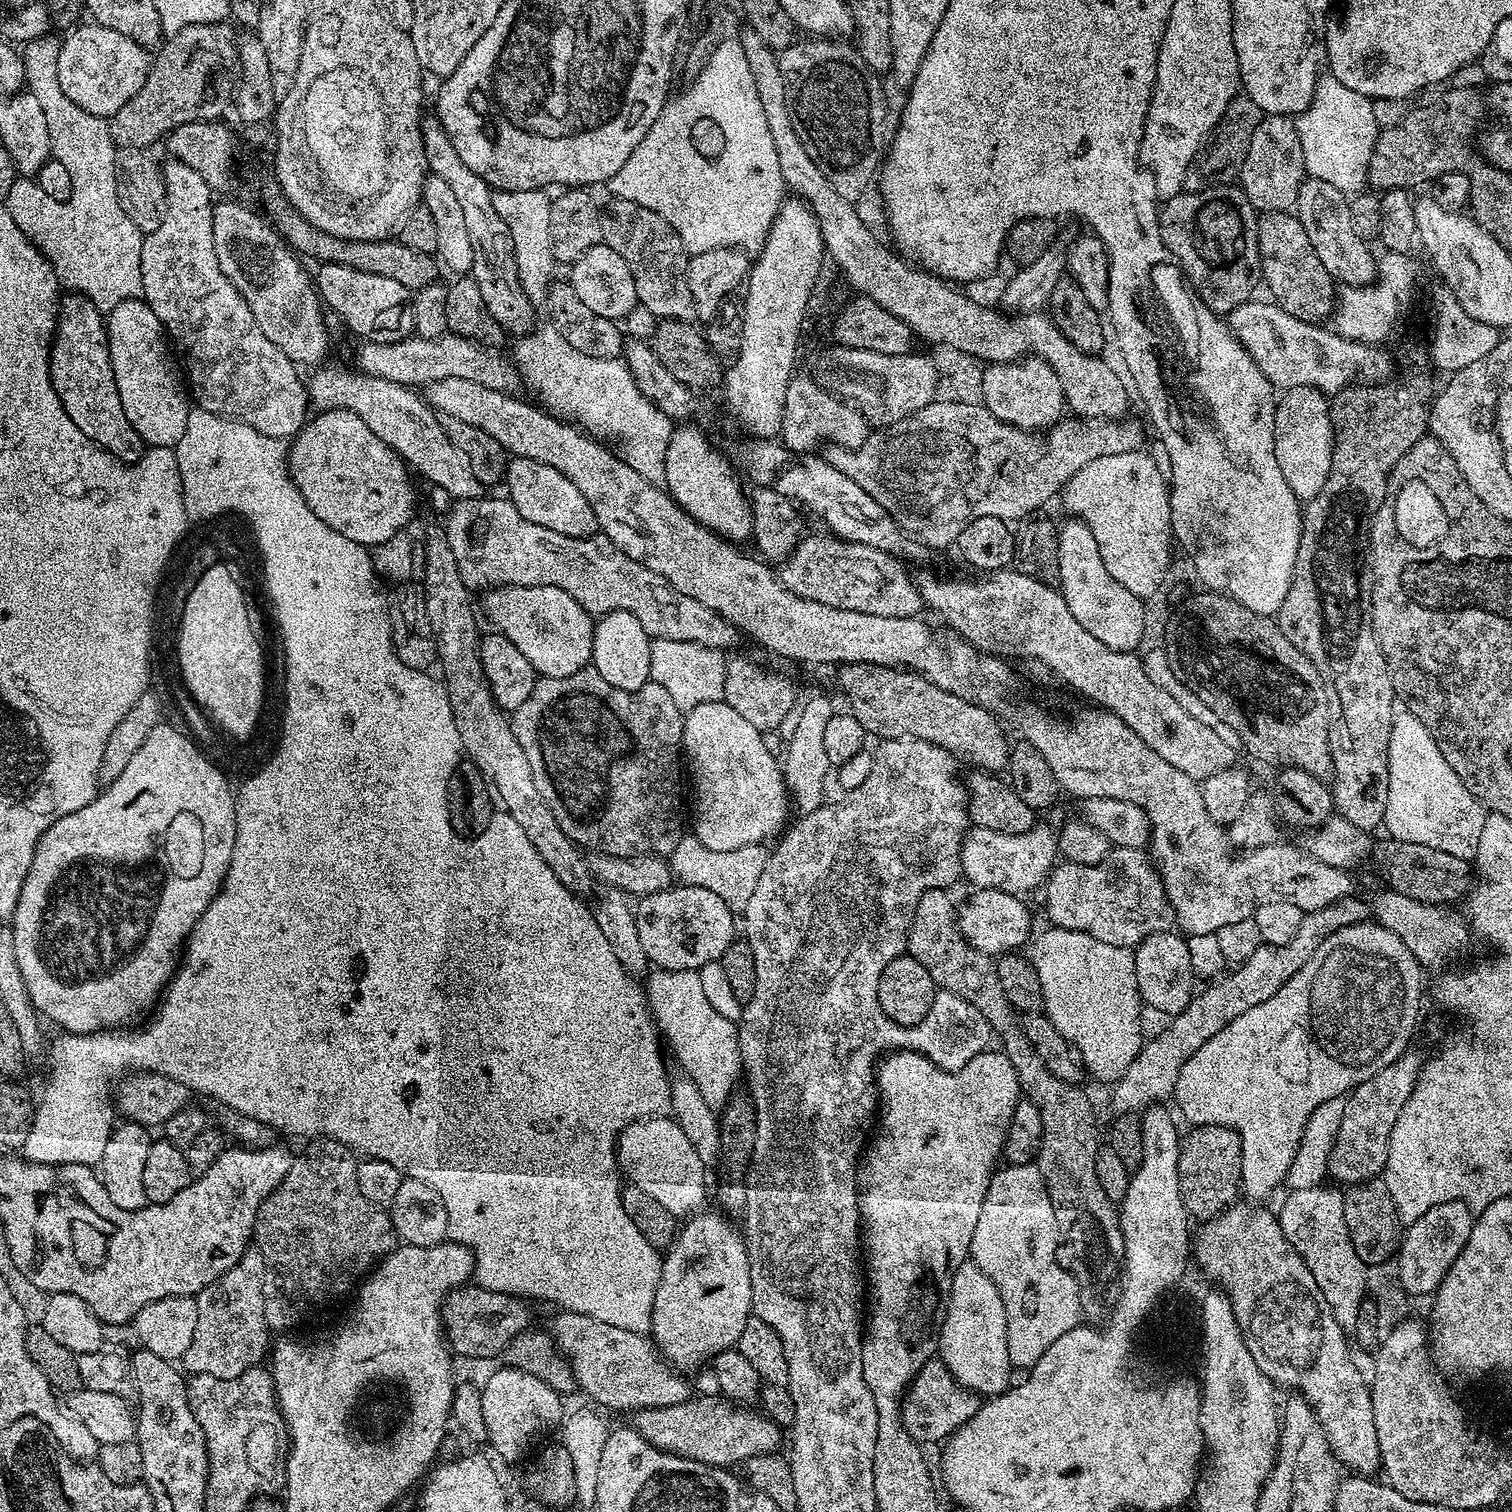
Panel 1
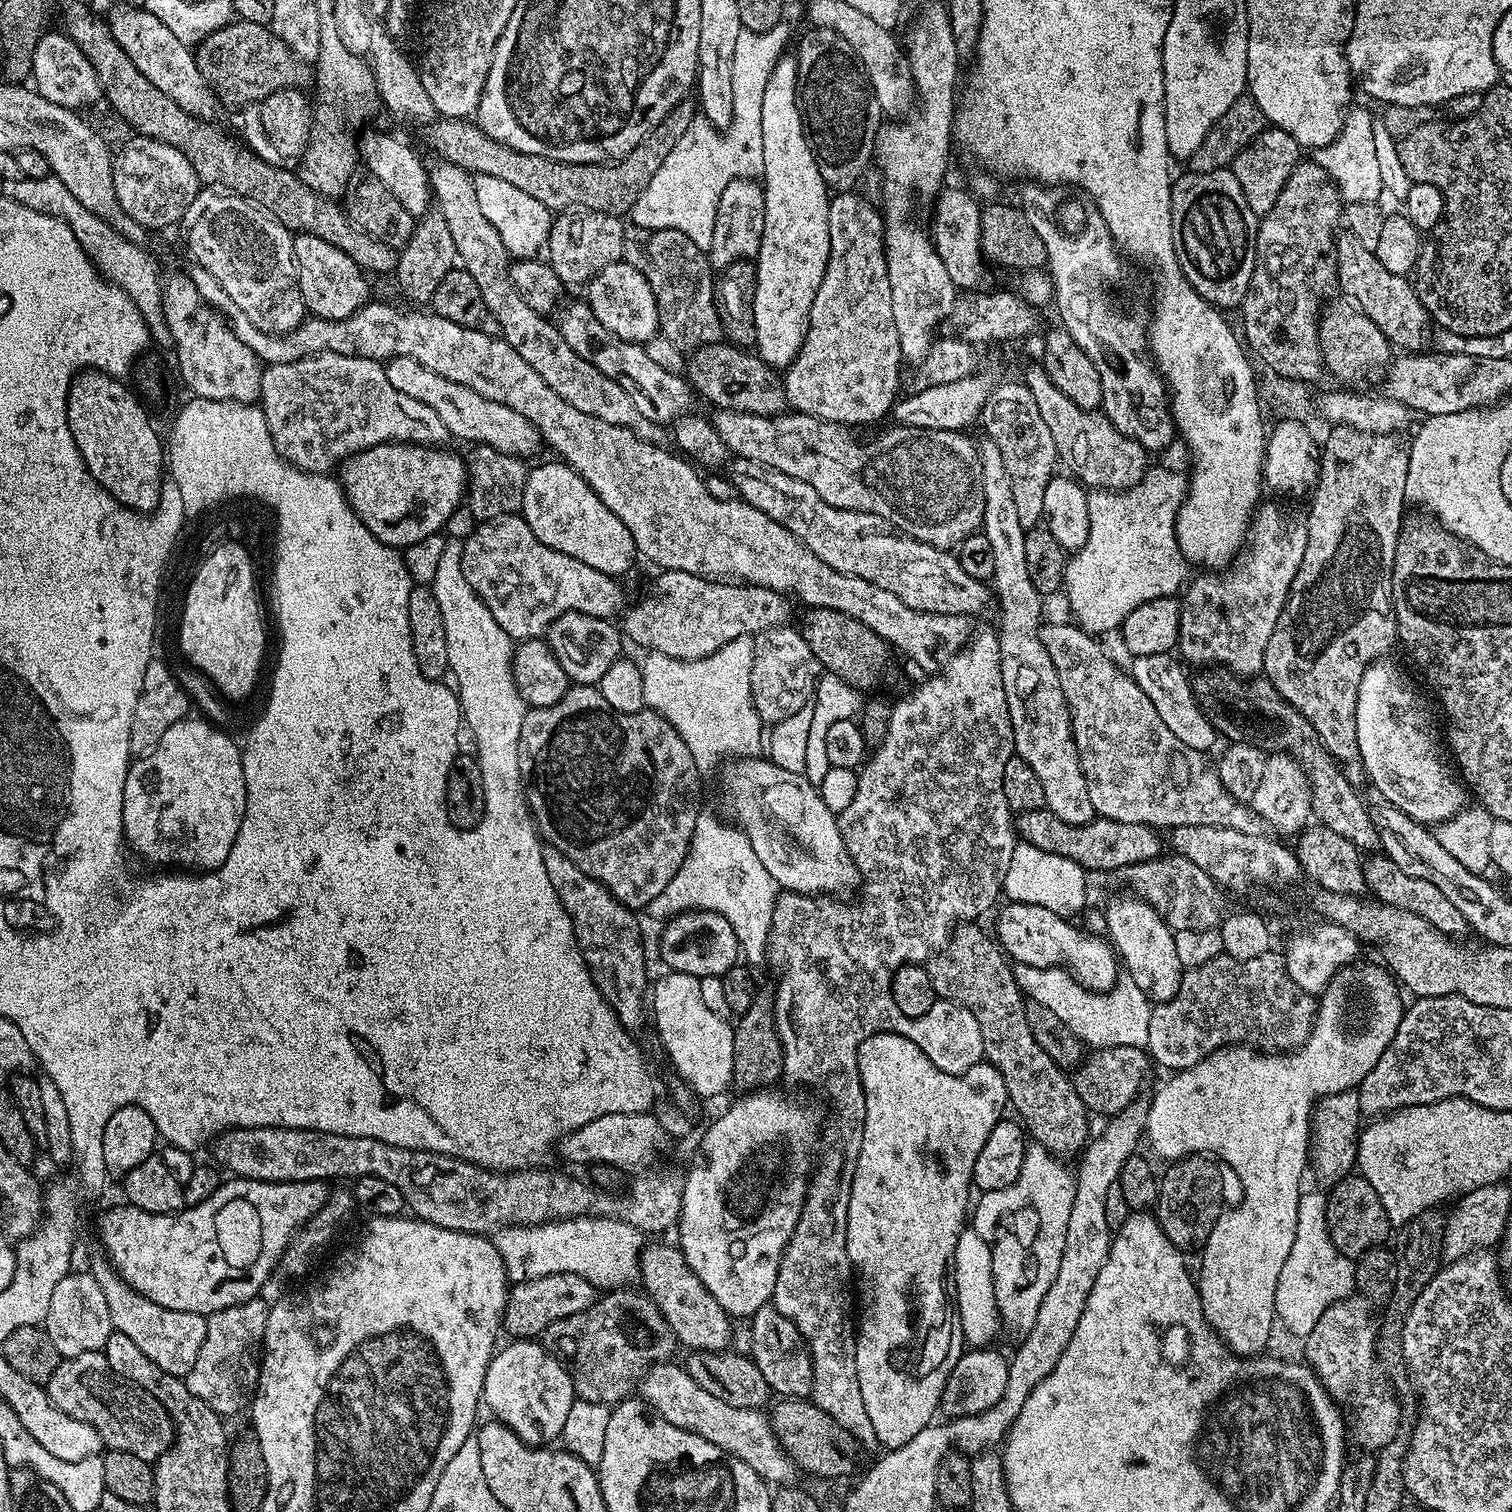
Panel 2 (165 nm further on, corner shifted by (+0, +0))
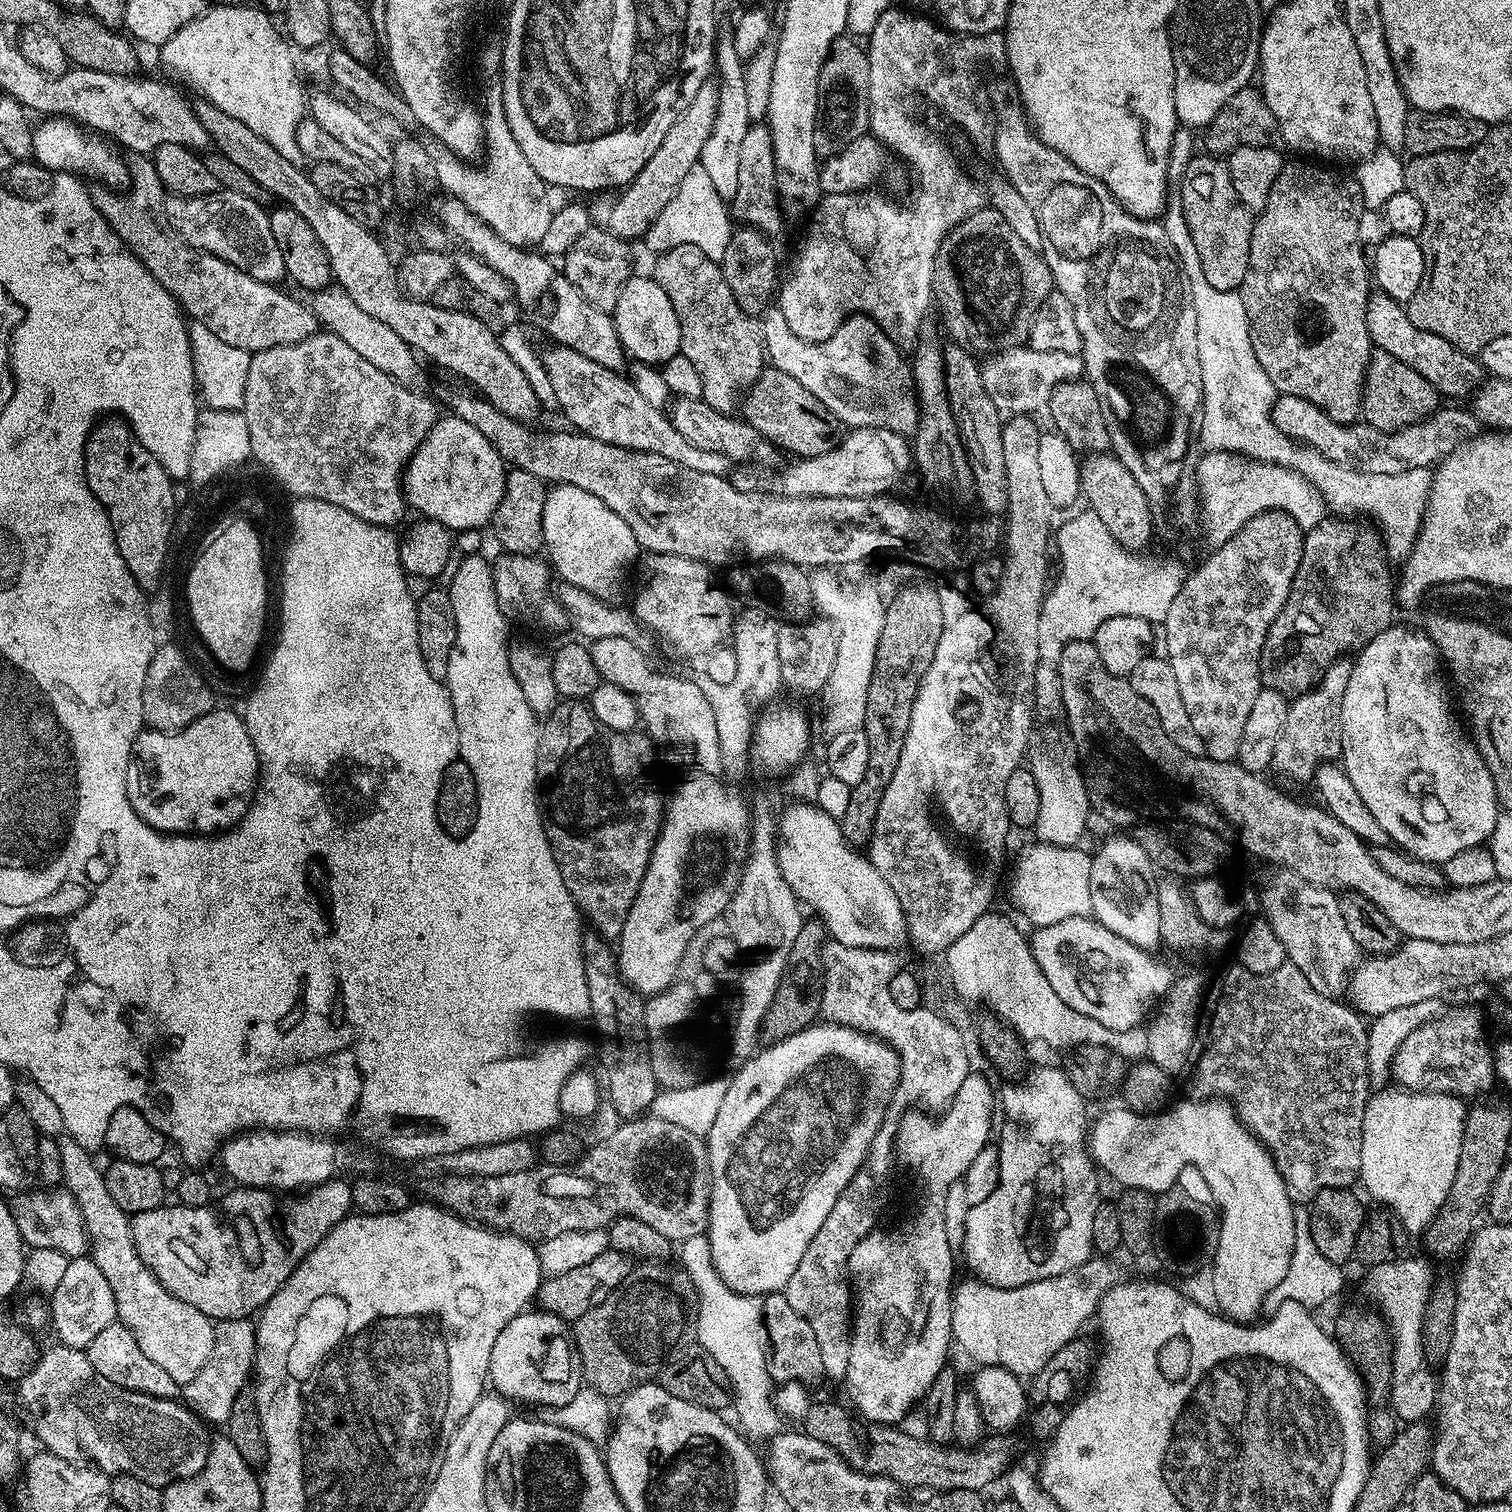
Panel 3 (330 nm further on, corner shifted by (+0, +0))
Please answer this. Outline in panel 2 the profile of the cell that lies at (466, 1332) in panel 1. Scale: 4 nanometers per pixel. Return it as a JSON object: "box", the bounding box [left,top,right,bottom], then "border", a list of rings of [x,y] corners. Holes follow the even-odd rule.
{"box":[502,1272,598,1338],"border":[[[559,1272],[522,1280],[511,1285],[508,1305],[504,1307],[502,1328],[512,1338],[536,1338],[543,1334],[550,1322],[558,1322],[558,1318],[570,1318],[570,1314],[586,1310],[597,1298],[598,1289],[578,1274]]]}

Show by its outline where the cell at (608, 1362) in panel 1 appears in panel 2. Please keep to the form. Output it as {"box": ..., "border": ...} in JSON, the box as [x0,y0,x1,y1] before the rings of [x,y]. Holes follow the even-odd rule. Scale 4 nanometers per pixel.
{"box":[638,1362,797,1486],"border":[[[676,1362],[655,1364],[638,1381],[638,1396],[653,1412],[657,1412],[670,1426],[690,1430],[706,1442],[714,1442],[718,1450],[726,1450],[734,1458],[746,1462],[754,1474],[772,1486],[792,1486],[797,1483],[796,1463],[778,1442],[769,1417],[761,1409],[739,1409],[722,1402],[694,1382],[687,1369]]]}

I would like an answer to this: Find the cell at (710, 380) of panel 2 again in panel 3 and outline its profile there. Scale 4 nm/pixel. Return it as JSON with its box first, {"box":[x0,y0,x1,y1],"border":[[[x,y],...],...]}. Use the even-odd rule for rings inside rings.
{"box":[742,367,837,458],"border":[[[765,367],[760,377],[752,387],[744,392],[742,397],[742,419],[765,440],[776,445],[777,449],[794,452],[798,458],[821,456],[826,454],[837,443],[837,421],[832,413],[806,390],[796,378],[777,368]]]}

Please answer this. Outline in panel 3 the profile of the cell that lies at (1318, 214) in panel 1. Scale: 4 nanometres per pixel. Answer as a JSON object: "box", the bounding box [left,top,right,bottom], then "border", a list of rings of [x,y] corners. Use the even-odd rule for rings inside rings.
{"box":[1366,290,1486,397],"border":[[[1376,290],[1369,295],[1366,326],[1373,345],[1379,351],[1394,354],[1398,362],[1406,362],[1406,366],[1422,374],[1441,397],[1471,397],[1485,379],[1486,372],[1479,359],[1467,352],[1459,352],[1453,344],[1446,342],[1446,338],[1438,338],[1438,334],[1418,330],[1414,322],[1410,322],[1407,307],[1384,292]]]}

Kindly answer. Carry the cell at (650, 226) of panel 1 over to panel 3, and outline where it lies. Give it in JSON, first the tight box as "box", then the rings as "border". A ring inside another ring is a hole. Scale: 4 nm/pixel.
{"box":[650,244,766,415],"border":[[[693,244],[674,246],[670,250],[659,253],[655,257],[656,265],[650,269],[653,280],[666,290],[666,298],[670,298],[670,306],[674,306],[674,314],[678,314],[680,327],[680,354],[690,358],[702,383],[704,403],[719,413],[731,415],[738,407],[744,392],[760,377],[766,367],[766,349],[758,335],[753,321],[740,309],[734,294],[730,294],[730,286],[726,286],[726,278],[722,274],[717,261],[706,258],[702,250]]]}

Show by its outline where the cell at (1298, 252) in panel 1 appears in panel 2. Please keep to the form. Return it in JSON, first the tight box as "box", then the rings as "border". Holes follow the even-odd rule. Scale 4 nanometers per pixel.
{"box":[1318,298,1394,386],"border":[[[1344,298],[1333,299],[1321,311],[1318,338],[1325,369],[1346,386],[1362,386],[1358,384],[1366,383],[1377,385],[1394,359],[1394,348],[1389,344],[1386,334],[1382,334],[1382,330],[1378,330],[1378,326],[1366,318],[1362,309]]]}

